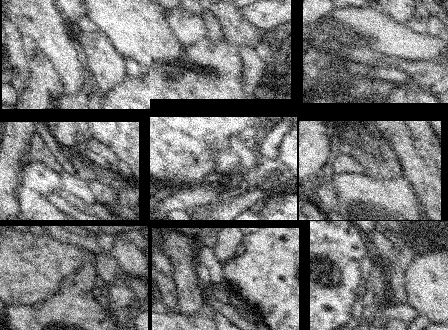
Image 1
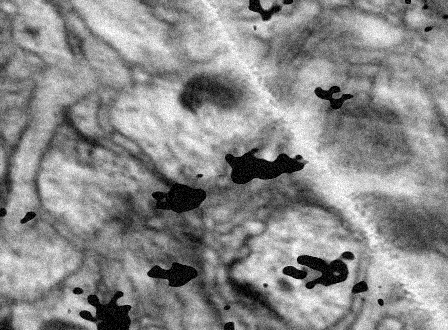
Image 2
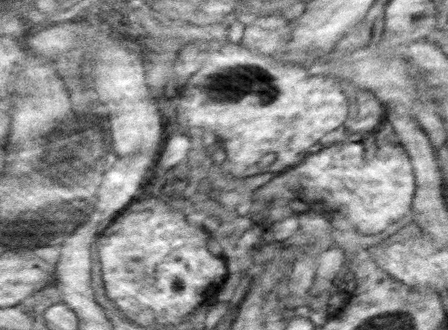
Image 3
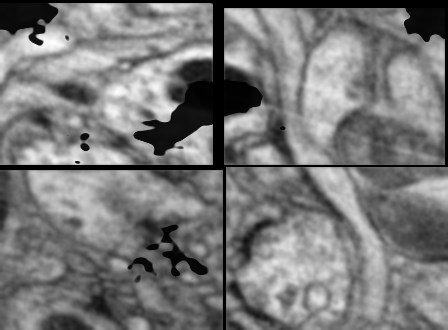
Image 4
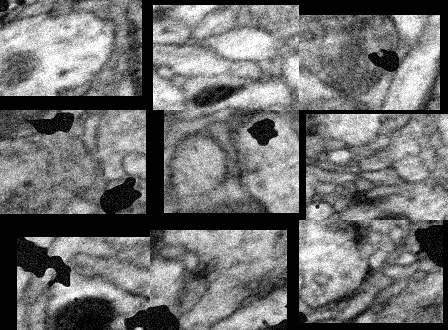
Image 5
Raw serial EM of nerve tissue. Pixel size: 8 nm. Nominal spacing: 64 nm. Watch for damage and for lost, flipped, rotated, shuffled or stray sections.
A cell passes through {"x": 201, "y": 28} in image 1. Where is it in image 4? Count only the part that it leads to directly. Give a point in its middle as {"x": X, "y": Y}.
{"x": 141, "y": 26}

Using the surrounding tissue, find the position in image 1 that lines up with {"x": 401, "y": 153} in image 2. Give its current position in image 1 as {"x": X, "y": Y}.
{"x": 399, "y": 168}

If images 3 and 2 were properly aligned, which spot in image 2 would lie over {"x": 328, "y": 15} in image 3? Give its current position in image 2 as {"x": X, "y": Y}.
{"x": 126, "y": 21}

